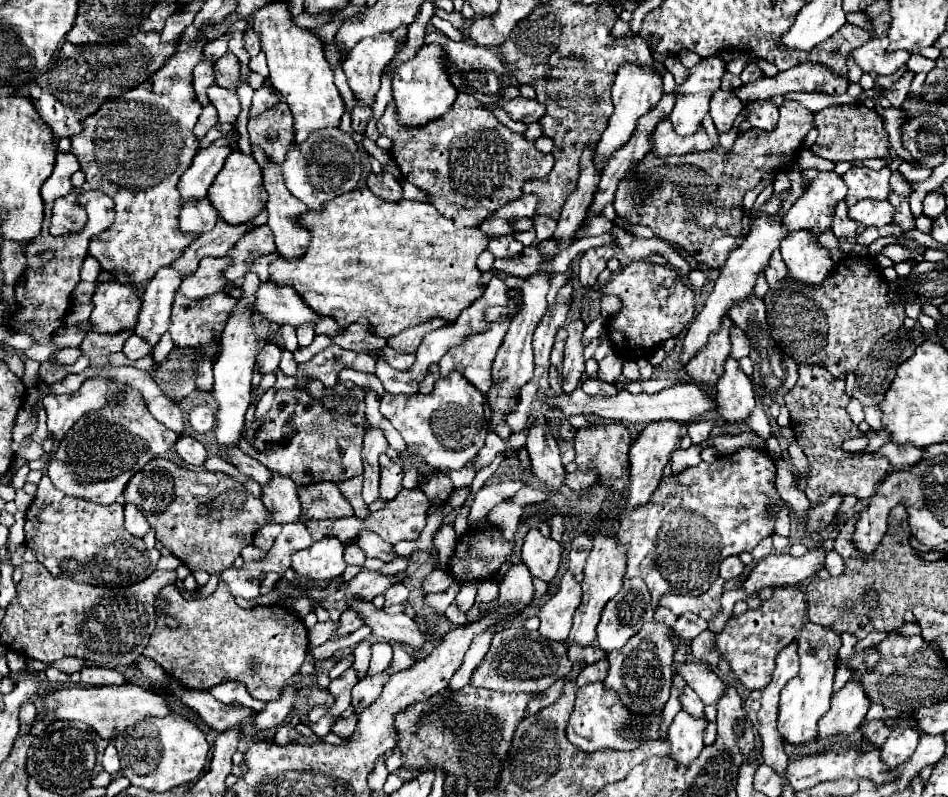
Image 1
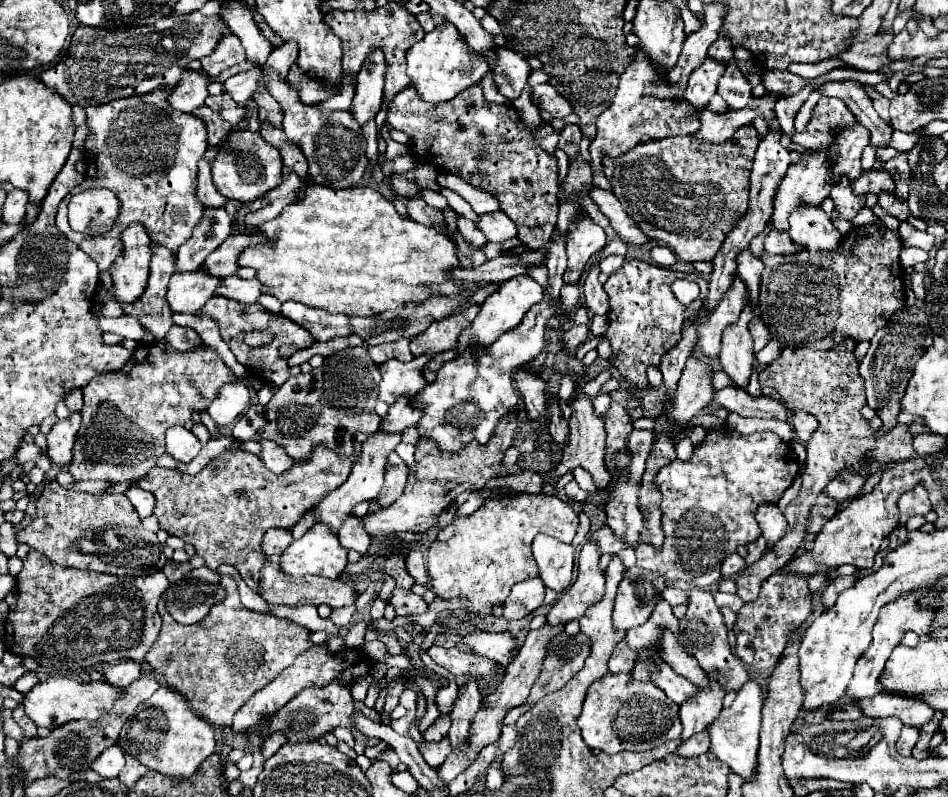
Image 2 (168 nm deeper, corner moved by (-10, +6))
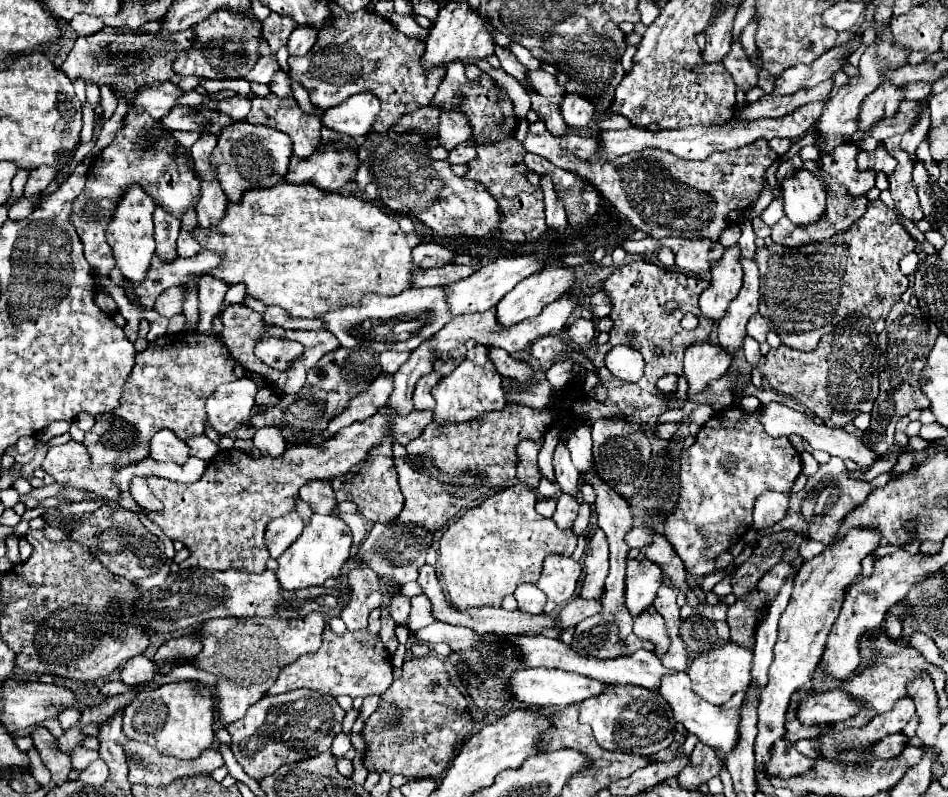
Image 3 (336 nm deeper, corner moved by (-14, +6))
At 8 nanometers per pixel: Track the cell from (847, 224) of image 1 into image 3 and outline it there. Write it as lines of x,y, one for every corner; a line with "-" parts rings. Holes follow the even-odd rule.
843,144
833,150
831,156
821,158
823,170
847,190
851,196
865,196
875,186
875,174
869,172
857,172
857,156
859,148
855,144

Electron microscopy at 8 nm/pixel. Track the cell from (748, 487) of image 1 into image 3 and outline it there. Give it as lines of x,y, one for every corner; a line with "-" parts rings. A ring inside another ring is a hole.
741,408
719,410
705,426
701,426
697,440
691,448
683,450
679,456
679,492
673,502
673,508
665,514
665,536
673,544
679,558
685,562
685,568
691,578
699,580
715,572
715,558
727,552
739,538
751,528
753,504
757,494
765,490
785,492
793,486
801,474
801,456
791,446
789,438
769,436
755,414
745,414

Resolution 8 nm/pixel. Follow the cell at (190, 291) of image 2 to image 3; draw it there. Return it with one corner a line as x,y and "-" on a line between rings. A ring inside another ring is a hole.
171,286
171,290
165,290
157,302
155,302
155,310
161,316
177,316
183,310
183,302
185,302
185,286

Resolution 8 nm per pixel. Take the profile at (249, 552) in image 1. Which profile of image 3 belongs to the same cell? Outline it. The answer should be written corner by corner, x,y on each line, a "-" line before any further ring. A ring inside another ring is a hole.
297,512
271,520
265,530
265,542
267,542
267,550
269,550
271,558
279,558
283,554
283,550
287,550
287,546
291,546
291,542
295,542
295,538
299,538
303,528
305,528
305,524
297,516

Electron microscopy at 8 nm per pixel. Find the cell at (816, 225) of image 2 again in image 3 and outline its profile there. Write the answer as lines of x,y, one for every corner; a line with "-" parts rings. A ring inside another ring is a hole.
801,170
793,178
785,180
783,194
785,194
785,216
793,224
809,226
811,222
819,222
819,218
823,218
827,194
811,172

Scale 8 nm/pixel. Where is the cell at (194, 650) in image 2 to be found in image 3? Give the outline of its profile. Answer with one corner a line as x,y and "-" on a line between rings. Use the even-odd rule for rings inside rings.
309,612
307,616
301,618
217,618
217,620
207,620
197,628
197,638
203,642
203,650
199,656
195,656
193,666
207,670
217,676
217,682
213,686
213,692
217,694
217,704
219,704
219,724
229,726
231,722
243,718
247,714
247,706
259,702
263,694
275,684
279,672
295,662
303,654
313,654
321,646
321,634
325,628
325,620
321,612

